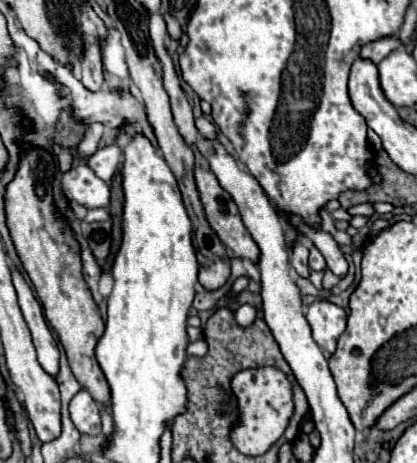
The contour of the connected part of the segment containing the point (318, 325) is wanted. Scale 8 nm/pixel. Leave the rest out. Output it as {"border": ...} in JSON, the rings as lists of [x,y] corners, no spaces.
{"border":[[[315,300],[307,308],[307,320],[313,330],[315,342],[323,348],[333,352],[337,346],[337,338],[343,334],[347,324],[347,312],[327,300]]]}

